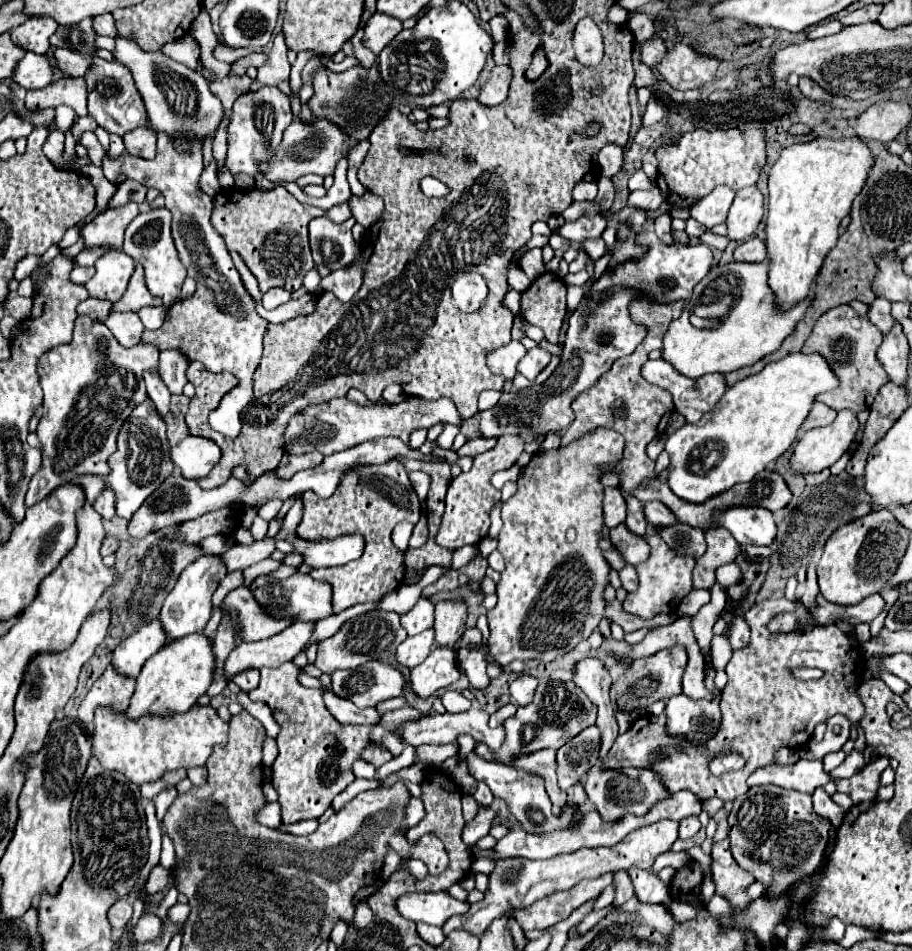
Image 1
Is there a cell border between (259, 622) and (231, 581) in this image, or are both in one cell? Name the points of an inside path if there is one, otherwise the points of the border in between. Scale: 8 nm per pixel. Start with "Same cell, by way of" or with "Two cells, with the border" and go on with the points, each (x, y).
Two cells, with the border (220, 607), (220, 605), (223, 604), (223, 600), (226, 598), (226, 595), (230, 593), (230, 591), (238, 589), (238, 587), (244, 586)

